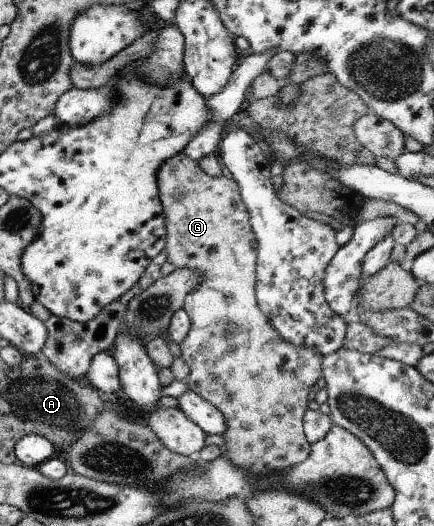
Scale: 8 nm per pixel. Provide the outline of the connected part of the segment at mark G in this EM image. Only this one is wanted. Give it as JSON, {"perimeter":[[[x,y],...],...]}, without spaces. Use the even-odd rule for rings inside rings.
{"perimeter":[[[183,152],[177,153],[174,157],[170,157],[170,159],[166,159],[166,161],[158,167],[155,177],[158,187],[158,197],[164,216],[166,232],[164,253],[166,253],[166,261],[172,263],[176,268],[186,267],[186,269],[198,271],[200,279],[202,279],[202,281],[186,295],[183,306],[181,307],[188,316],[189,330],[187,331],[186,337],[179,343],[180,353],[178,356],[181,357],[182,361],[189,367],[189,373],[184,379],[188,390],[196,393],[196,395],[200,396],[204,401],[211,403],[212,407],[216,407],[216,409],[222,413],[222,417],[226,419],[226,431],[222,433],[224,443],[219,447],[220,457],[230,459],[234,465],[238,465],[240,469],[244,469],[244,471],[248,471],[250,475],[256,475],[256,477],[264,477],[264,475],[268,475],[268,473],[280,473],[282,469],[288,469],[288,467],[292,467],[292,465],[296,465],[296,463],[302,463],[304,458],[310,455],[310,444],[306,441],[302,429],[302,417],[307,410],[306,405],[308,405],[313,395],[310,391],[310,387],[312,387],[322,375],[322,356],[318,355],[314,349],[308,349],[308,347],[294,347],[294,345],[282,341],[280,335],[274,331],[274,327],[268,323],[268,319],[264,317],[264,313],[260,311],[256,303],[254,293],[254,281],[256,281],[256,279],[254,279],[256,250],[250,247],[253,233],[250,229],[248,212],[239,199],[239,191],[236,182],[222,175],[219,177],[206,175],[200,169],[198,163],[192,161],[192,159],[188,159]]]}

